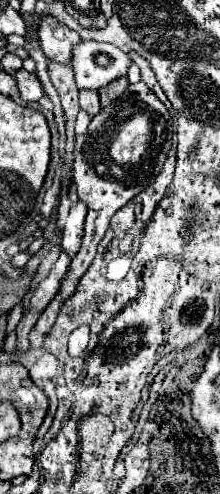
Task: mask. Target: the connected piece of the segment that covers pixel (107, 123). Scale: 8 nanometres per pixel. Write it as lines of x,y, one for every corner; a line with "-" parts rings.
144,82
128,84
126,92
120,98
116,98
106,110
98,112
92,118
86,134
76,136
72,178
78,186
78,198
88,204
84,240
78,254
72,260
68,278
64,278
60,294
56,294
50,306
40,314
34,326
38,332
46,334
52,328
60,306
64,304
66,298
74,294
78,280
92,264
96,248
108,230
110,218
114,216
116,210
128,204
132,196
140,194
140,190
144,190
148,182
152,182
152,178
156,178
156,174
162,170
170,146
172,146
172,118
168,114
168,108

